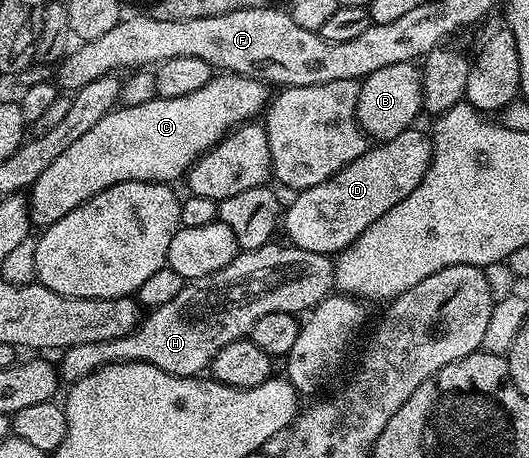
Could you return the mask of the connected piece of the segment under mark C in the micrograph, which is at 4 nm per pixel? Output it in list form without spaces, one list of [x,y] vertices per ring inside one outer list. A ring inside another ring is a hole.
[[[219,72],[209,84],[197,88],[197,92],[189,92],[189,96],[156,96],[145,104],[120,105],[111,110],[37,176],[29,191],[32,223],[39,228],[57,224],[61,216],[118,182],[175,184],[228,130],[264,113],[269,101],[267,90],[264,83],[252,78]]]

